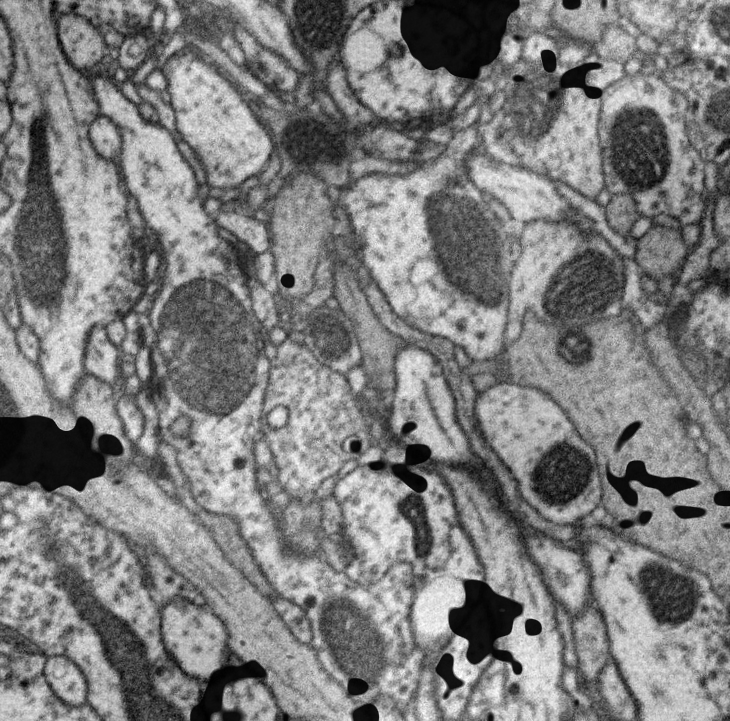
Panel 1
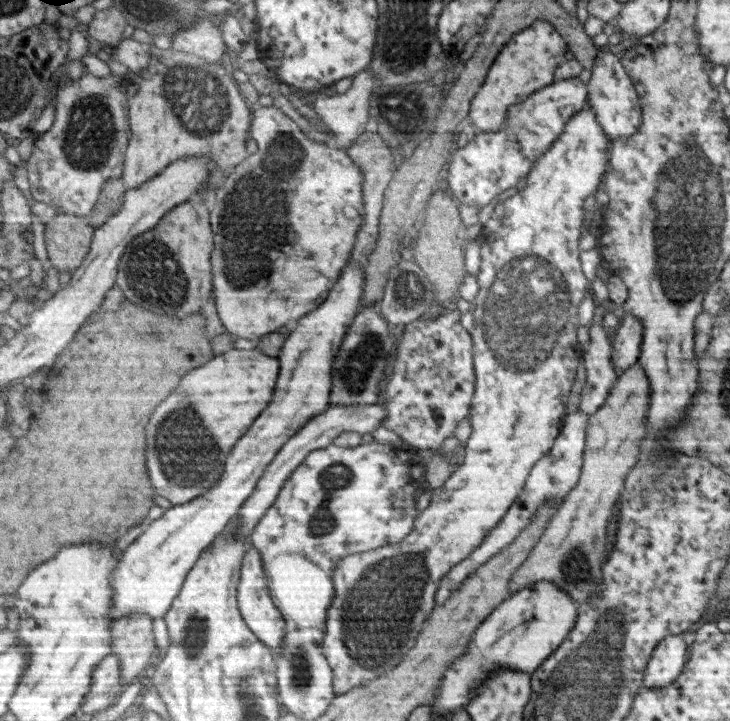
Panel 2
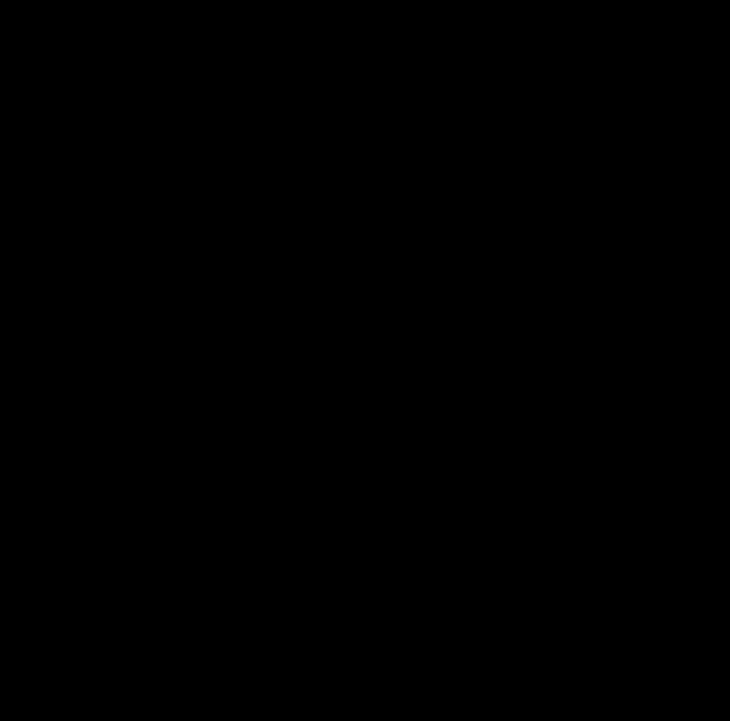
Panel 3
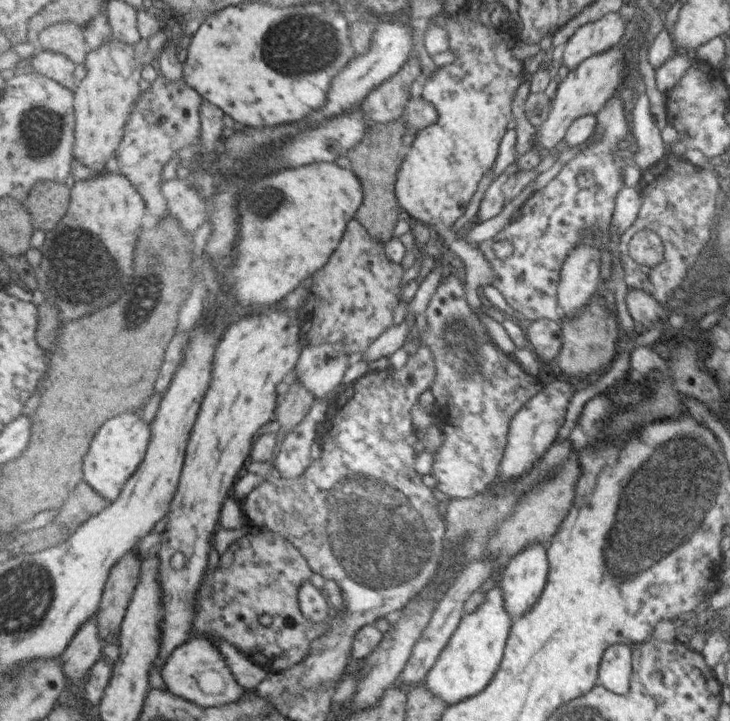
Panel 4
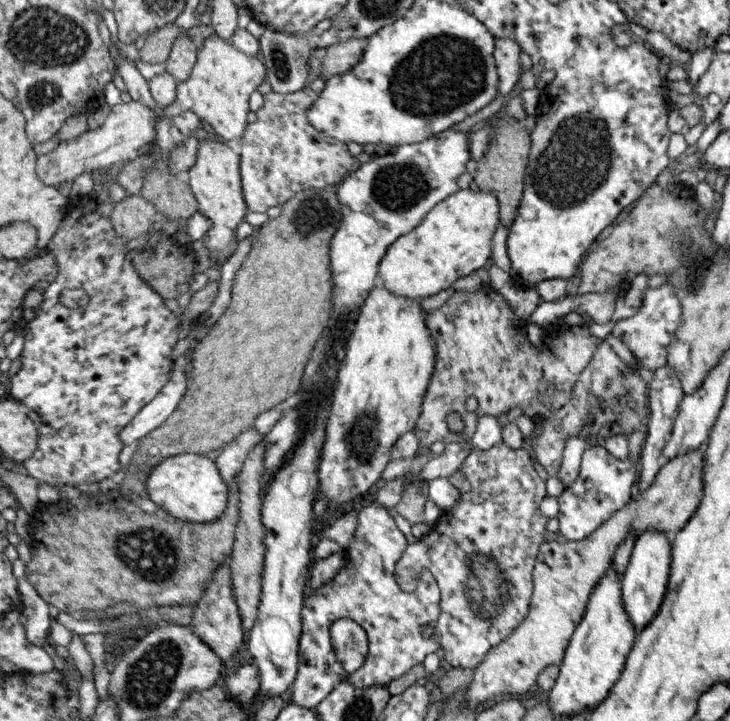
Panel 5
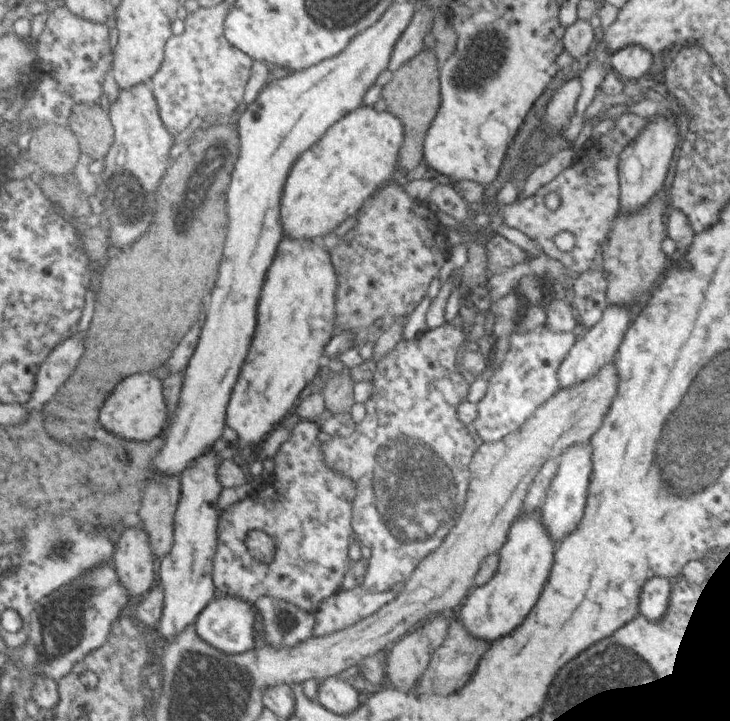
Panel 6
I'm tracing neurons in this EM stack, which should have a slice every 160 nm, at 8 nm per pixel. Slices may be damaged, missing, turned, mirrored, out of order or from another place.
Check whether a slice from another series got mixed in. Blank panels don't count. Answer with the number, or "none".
none

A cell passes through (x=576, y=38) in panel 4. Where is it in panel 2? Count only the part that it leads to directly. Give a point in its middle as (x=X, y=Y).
(x=648, y=9)

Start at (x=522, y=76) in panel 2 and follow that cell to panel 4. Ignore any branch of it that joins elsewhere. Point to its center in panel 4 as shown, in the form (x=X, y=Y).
(x=441, y=175)

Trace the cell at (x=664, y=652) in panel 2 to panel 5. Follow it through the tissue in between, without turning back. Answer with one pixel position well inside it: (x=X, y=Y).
(x=717, y=700)

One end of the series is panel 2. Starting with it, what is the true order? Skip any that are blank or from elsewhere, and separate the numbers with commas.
2, 1, 4, 6, 5

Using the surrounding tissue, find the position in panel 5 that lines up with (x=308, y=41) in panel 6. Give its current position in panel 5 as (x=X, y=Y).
(x=390, y=127)

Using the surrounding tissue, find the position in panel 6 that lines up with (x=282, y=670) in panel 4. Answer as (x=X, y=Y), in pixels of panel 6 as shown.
(x=315, y=619)

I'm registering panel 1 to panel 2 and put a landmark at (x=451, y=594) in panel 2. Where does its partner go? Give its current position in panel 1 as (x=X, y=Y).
(x=288, y=624)

